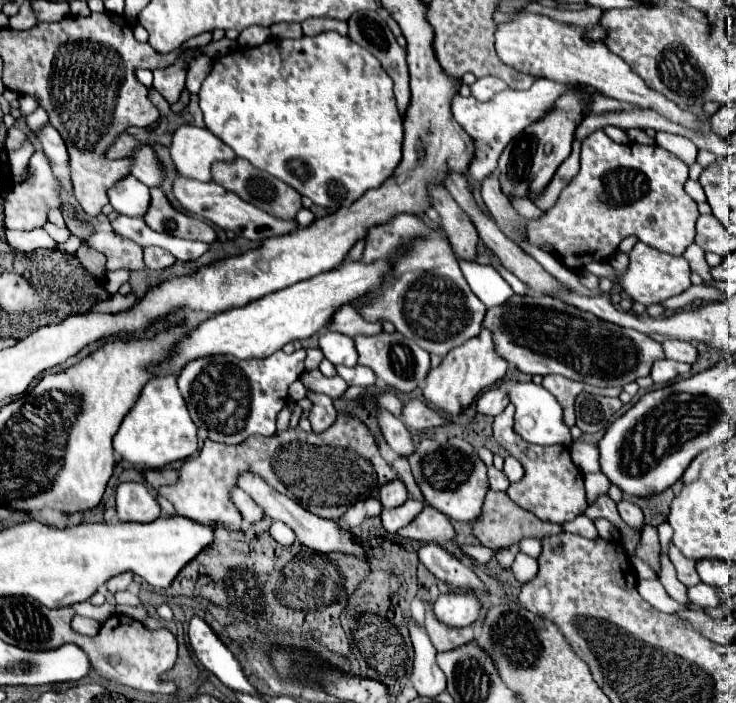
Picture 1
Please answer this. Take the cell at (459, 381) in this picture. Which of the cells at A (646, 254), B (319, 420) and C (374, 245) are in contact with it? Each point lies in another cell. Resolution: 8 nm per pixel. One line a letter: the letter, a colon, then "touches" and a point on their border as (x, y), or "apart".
A: apart
B: apart
C: touches (463, 342)

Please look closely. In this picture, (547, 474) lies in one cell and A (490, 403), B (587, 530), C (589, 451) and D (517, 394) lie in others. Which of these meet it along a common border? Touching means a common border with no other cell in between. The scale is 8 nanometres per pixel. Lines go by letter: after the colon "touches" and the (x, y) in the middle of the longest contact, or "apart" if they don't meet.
A: touches (502, 410)
B: touches (573, 519)
C: touches (575, 463)
D: touches (524, 438)

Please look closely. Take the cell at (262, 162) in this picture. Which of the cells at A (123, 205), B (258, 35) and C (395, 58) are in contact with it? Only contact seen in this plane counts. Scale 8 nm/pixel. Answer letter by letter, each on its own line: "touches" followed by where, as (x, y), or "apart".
A: apart
B: touches (254, 46)
C: touches (383, 68)

